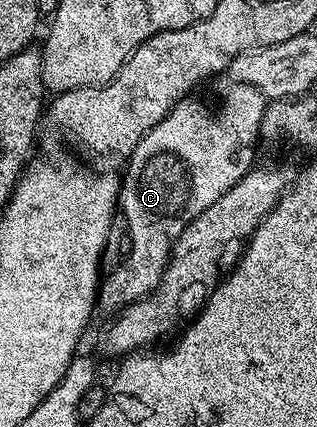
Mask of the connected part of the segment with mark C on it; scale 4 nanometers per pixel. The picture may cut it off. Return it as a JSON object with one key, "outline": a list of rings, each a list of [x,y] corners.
{"outline":[[[231,81],[223,91],[223,100],[219,108],[211,112],[203,103],[198,103],[195,97],[181,100],[165,118],[133,149],[133,153],[126,160],[127,176],[121,179],[121,219],[127,222],[127,231],[131,234],[131,256],[112,273],[102,280],[97,298],[97,307],[100,312],[111,311],[118,313],[138,299],[145,298],[159,287],[167,262],[171,260],[171,248],[175,246],[177,237],[217,197],[229,193],[245,172],[251,170],[255,159],[255,142],[260,142],[261,121],[267,112],[269,100],[259,90],[248,83]]]}

